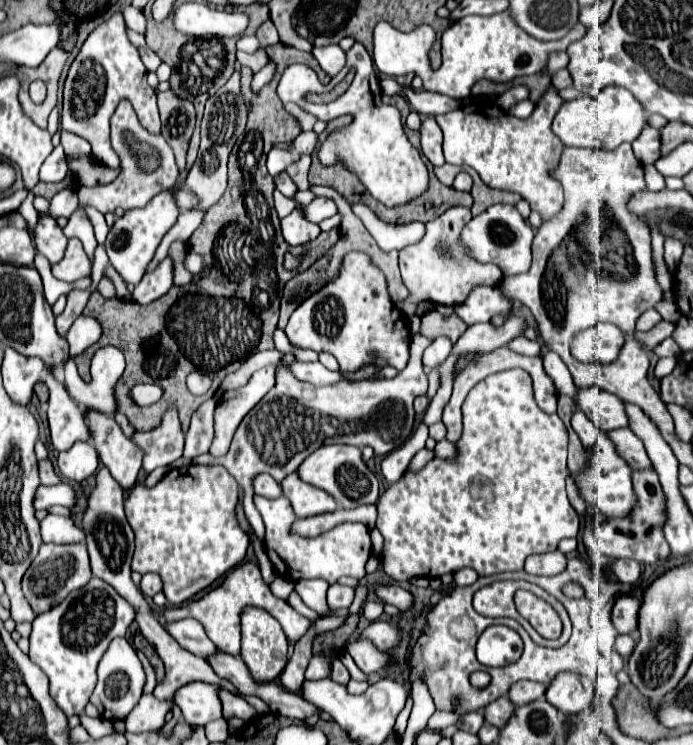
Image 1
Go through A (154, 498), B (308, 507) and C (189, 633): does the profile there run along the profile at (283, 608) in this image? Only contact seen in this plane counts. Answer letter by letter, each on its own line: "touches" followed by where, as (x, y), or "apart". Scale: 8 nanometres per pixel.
A: touches (178, 605)
B: apart
C: touches (200, 623)

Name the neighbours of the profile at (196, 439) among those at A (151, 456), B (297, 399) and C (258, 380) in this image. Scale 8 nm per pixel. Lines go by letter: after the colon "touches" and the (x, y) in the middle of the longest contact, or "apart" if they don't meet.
A: touches (183, 445)
B: touches (201, 454)
C: touches (213, 426)

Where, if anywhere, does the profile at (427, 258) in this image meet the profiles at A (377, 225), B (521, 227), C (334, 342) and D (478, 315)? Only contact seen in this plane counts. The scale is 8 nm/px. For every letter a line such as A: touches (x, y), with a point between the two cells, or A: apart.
A: touches (415, 243)
B: touches (471, 256)
C: touches (400, 311)
D: touches (468, 292)

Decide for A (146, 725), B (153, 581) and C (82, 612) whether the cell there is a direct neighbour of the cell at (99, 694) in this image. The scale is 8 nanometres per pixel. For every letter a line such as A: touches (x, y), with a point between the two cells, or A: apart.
A: touches (133, 707)
B: apart
C: touches (98, 664)

